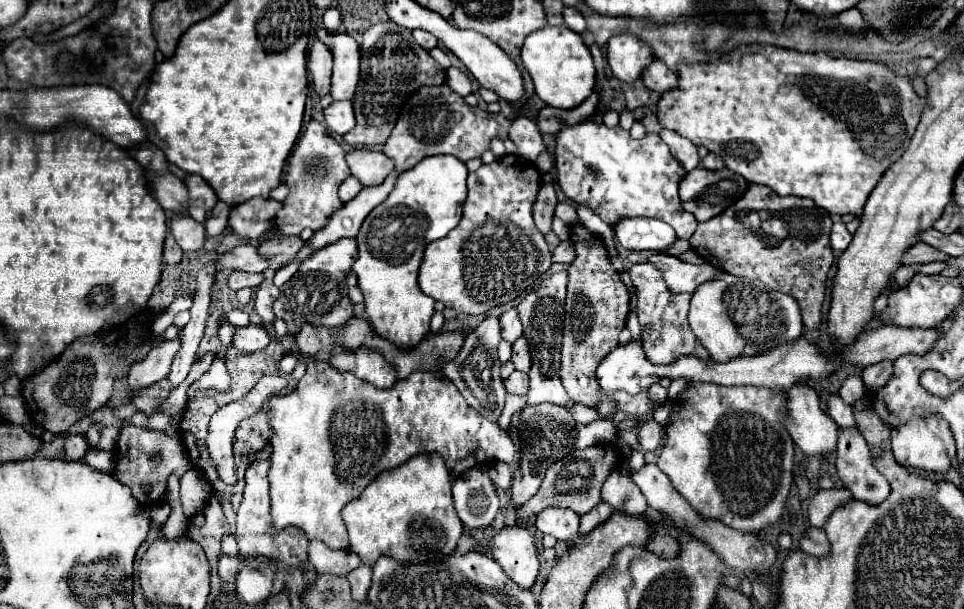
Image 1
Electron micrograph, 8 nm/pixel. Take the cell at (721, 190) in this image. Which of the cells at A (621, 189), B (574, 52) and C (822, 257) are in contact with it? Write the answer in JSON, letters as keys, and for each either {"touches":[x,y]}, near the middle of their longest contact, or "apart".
{"A":{"touches":[681,201]},"B":"apart","C":{"touches":[727,207]}}

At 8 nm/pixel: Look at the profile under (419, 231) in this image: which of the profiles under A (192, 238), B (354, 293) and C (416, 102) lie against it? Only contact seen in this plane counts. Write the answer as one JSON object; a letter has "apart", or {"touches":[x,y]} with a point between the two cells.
{"A":"apart","B":{"touches":[358,284]},"C":{"touches":[434,155]}}

